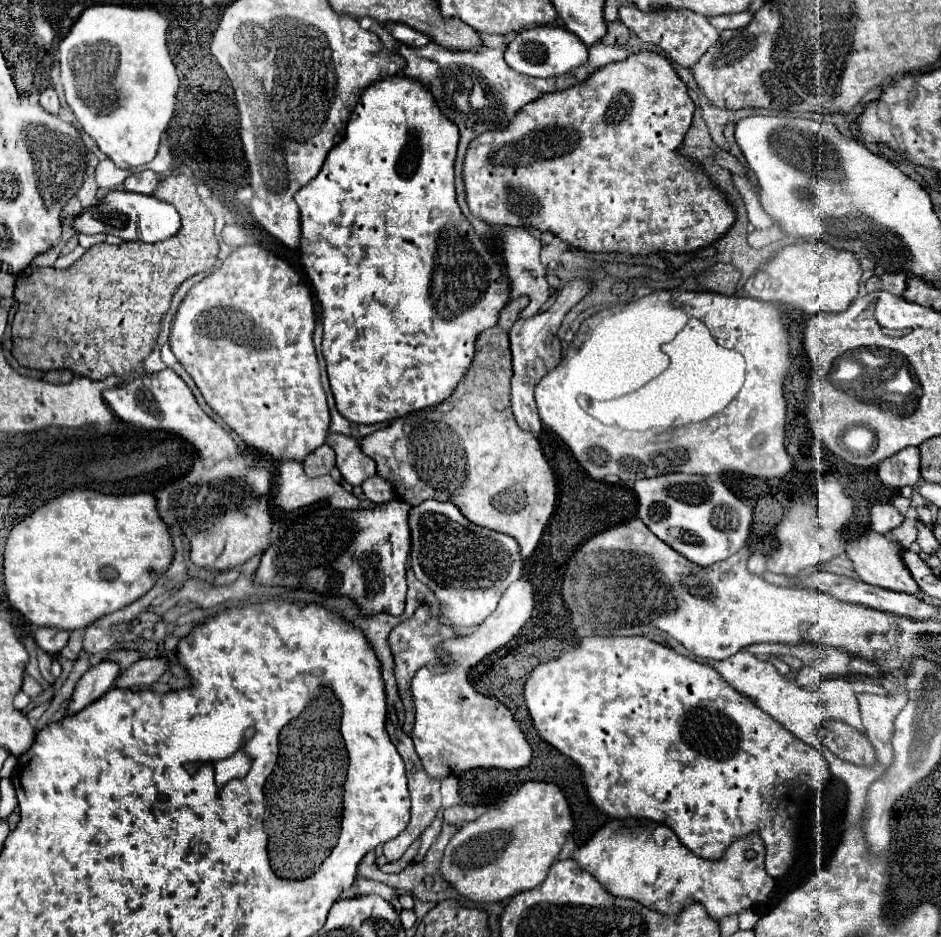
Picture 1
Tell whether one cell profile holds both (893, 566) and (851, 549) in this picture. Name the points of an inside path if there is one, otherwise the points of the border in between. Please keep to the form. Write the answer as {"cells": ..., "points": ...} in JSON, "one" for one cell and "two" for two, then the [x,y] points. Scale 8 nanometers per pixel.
{"cells":"one","points":[[873,563]]}

